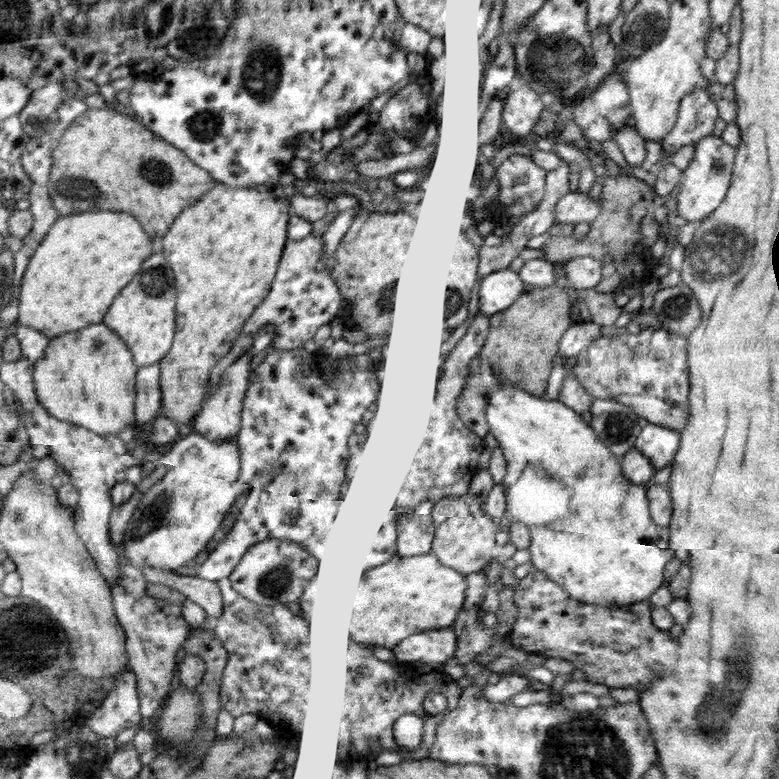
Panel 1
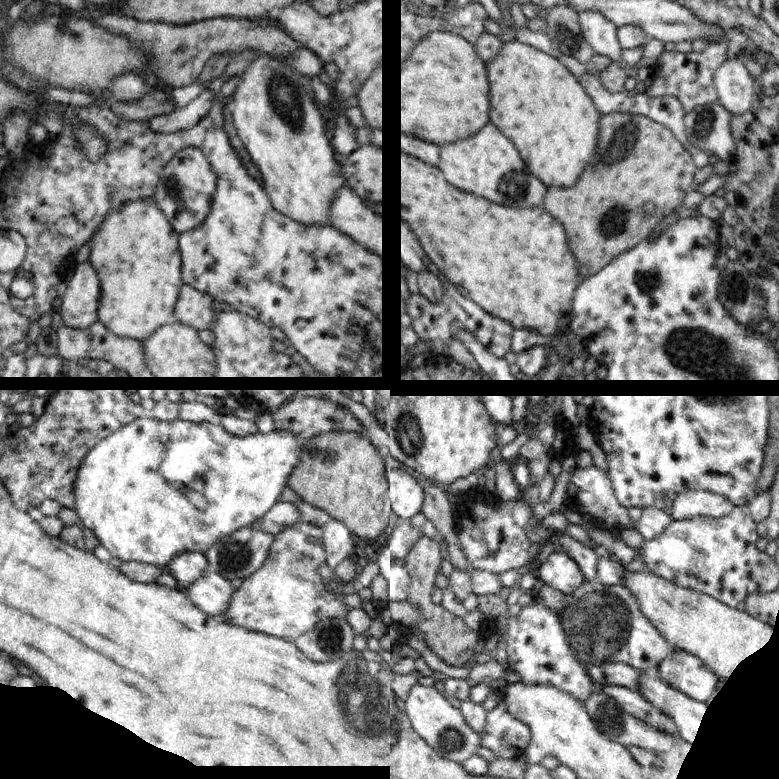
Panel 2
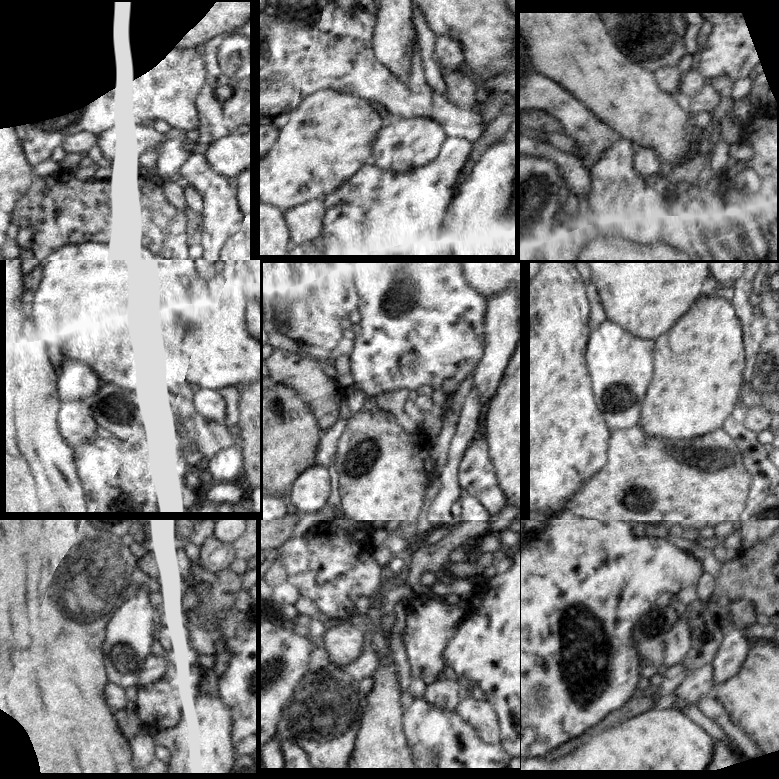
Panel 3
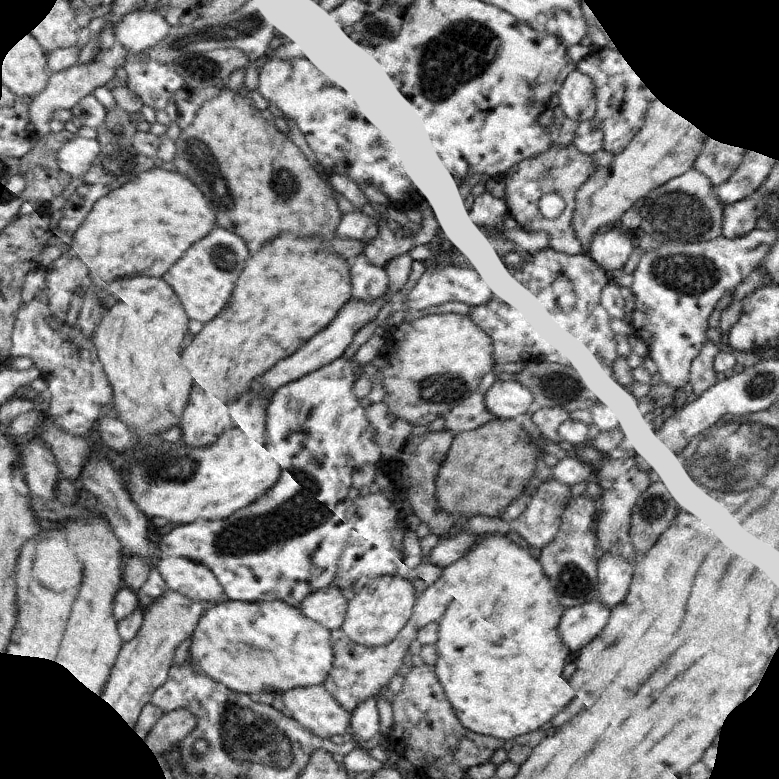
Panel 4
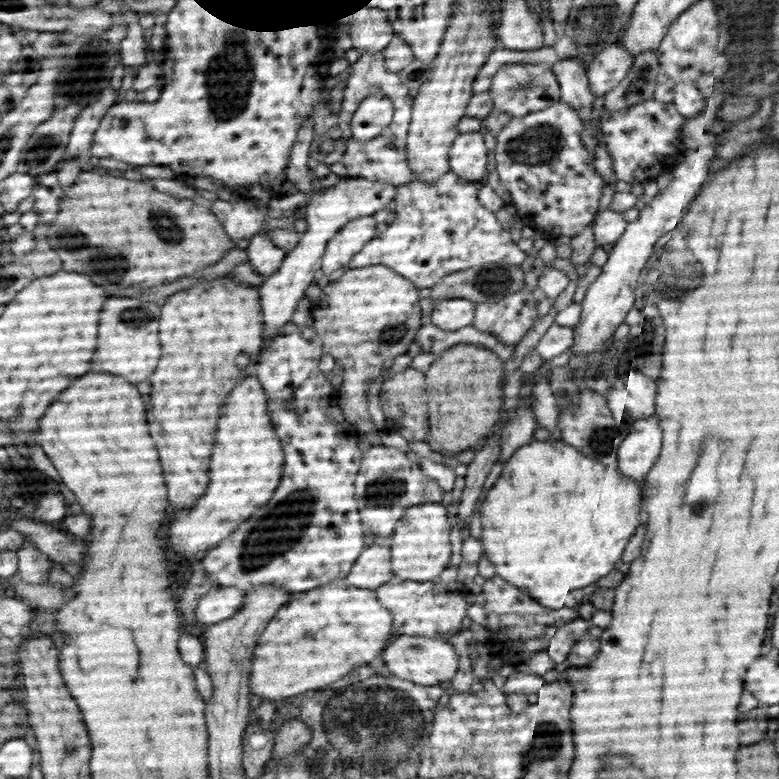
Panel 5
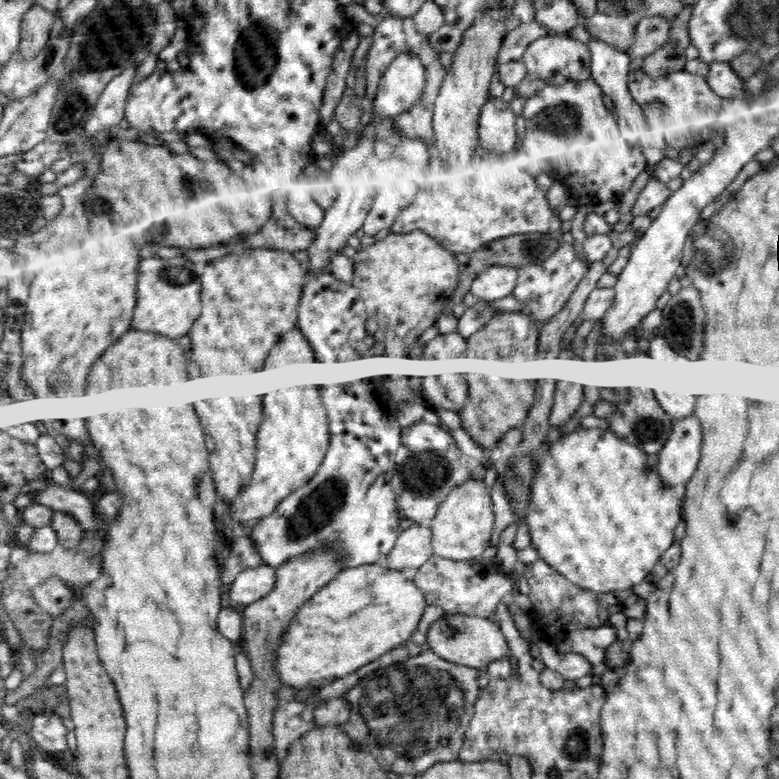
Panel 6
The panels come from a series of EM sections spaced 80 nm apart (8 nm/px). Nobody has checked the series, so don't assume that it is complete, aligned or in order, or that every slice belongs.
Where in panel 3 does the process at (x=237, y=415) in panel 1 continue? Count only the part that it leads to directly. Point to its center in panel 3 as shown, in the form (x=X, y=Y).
(x=500, y=334)

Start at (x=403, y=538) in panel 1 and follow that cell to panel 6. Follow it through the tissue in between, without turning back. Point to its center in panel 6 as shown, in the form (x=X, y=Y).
(x=415, y=548)

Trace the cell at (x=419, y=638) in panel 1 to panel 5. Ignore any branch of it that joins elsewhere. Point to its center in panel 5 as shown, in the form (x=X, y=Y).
(x=428, y=661)

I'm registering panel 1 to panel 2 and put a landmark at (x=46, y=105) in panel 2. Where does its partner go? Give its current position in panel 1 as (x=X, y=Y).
(x=236, y=733)

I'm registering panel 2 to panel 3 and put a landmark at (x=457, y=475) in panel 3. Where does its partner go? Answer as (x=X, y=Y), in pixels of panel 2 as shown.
(x=489, y=351)

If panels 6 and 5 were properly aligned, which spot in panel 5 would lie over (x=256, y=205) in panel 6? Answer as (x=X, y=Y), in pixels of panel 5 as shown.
(x=213, y=249)

